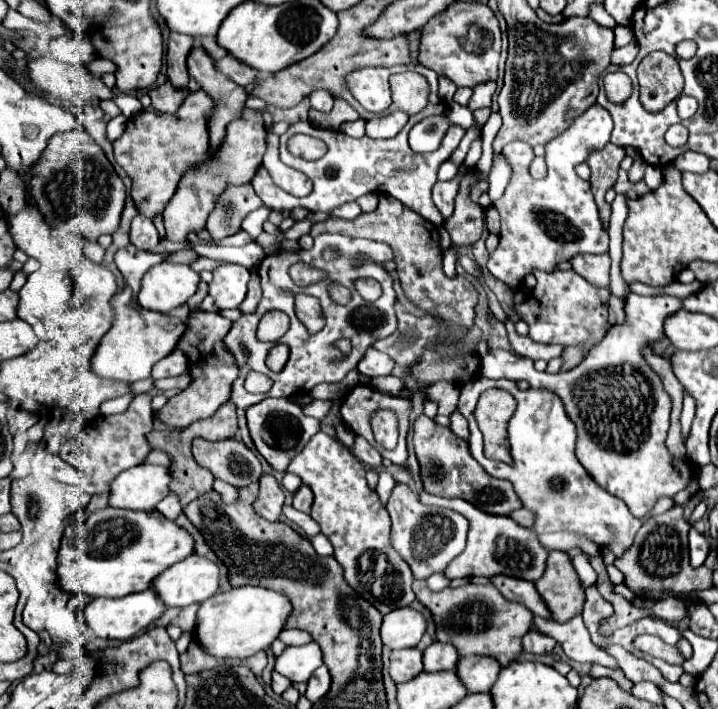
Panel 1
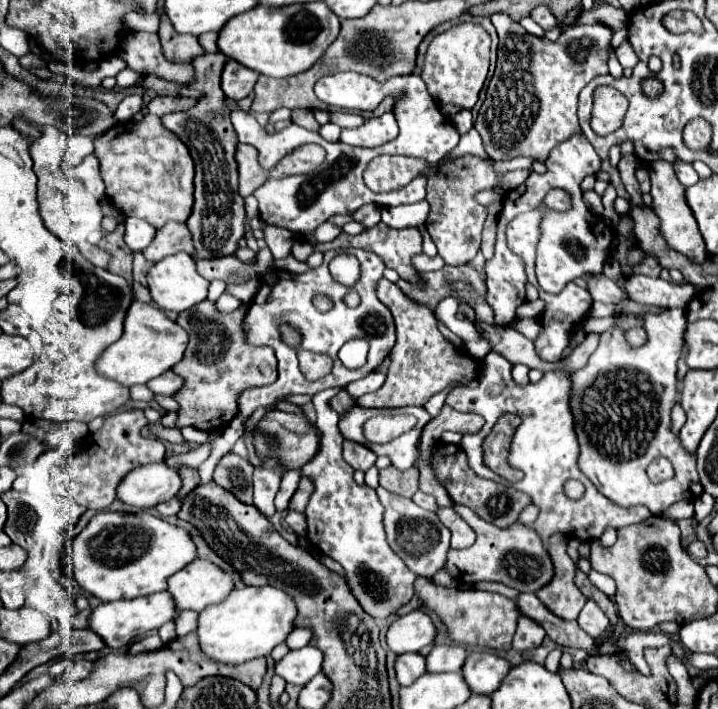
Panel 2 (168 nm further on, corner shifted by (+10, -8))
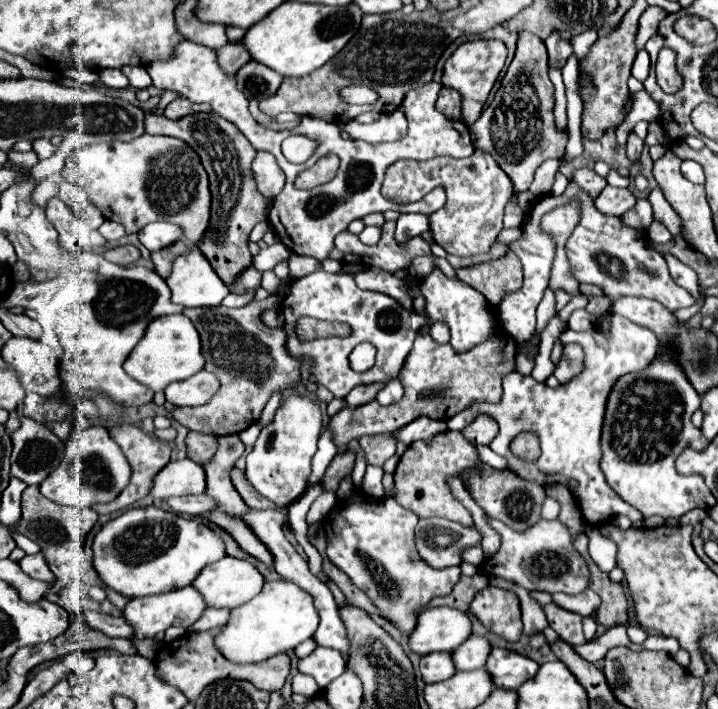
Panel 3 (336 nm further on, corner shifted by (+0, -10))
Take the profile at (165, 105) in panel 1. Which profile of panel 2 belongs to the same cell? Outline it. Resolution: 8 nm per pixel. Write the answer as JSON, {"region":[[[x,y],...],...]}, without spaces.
{"region":[[[156,96],[150,104],[148,104],[148,112],[162,118],[164,114],[170,112],[182,112],[188,110],[196,104],[196,100],[192,98],[182,98],[182,96]]]}

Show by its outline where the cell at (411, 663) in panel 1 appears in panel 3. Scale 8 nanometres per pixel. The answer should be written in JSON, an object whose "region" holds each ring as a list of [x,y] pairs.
{"region":[[[434,652],[430,656],[422,656],[420,660],[420,674],[424,684],[432,684],[432,682],[440,682],[450,678],[456,672],[450,652]]]}

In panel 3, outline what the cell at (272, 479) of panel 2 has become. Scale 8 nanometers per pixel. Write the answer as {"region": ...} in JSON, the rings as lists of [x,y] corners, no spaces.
{"region":[[[290,396],[276,410],[274,420],[262,428],[252,452],[246,456],[246,476],[252,486],[276,506],[288,506],[306,490],[310,460],[320,436],[322,412],[312,396]]]}

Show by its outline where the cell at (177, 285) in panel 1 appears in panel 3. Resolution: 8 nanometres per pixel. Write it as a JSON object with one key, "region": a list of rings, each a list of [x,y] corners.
{"region":[[[196,246],[188,254],[182,254],[174,260],[166,284],[172,292],[174,304],[184,308],[218,306],[230,294],[226,284]]]}

